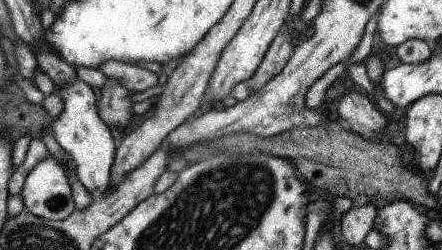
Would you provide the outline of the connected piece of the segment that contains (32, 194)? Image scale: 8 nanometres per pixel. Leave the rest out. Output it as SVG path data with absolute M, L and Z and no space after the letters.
M47 154L33 167L25 180L21 197L25 212L46 220L65 221L75 211L74 191L71 190L65 169L67 165Z

